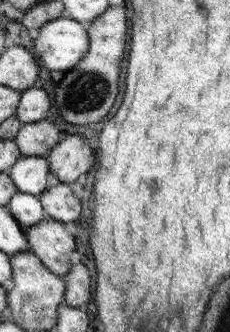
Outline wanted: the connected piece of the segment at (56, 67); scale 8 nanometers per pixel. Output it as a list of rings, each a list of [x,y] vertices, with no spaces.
[[[67,16],[47,22],[34,33],[33,50],[36,60],[52,72],[64,74],[75,68],[89,50],[89,35],[80,22]]]

